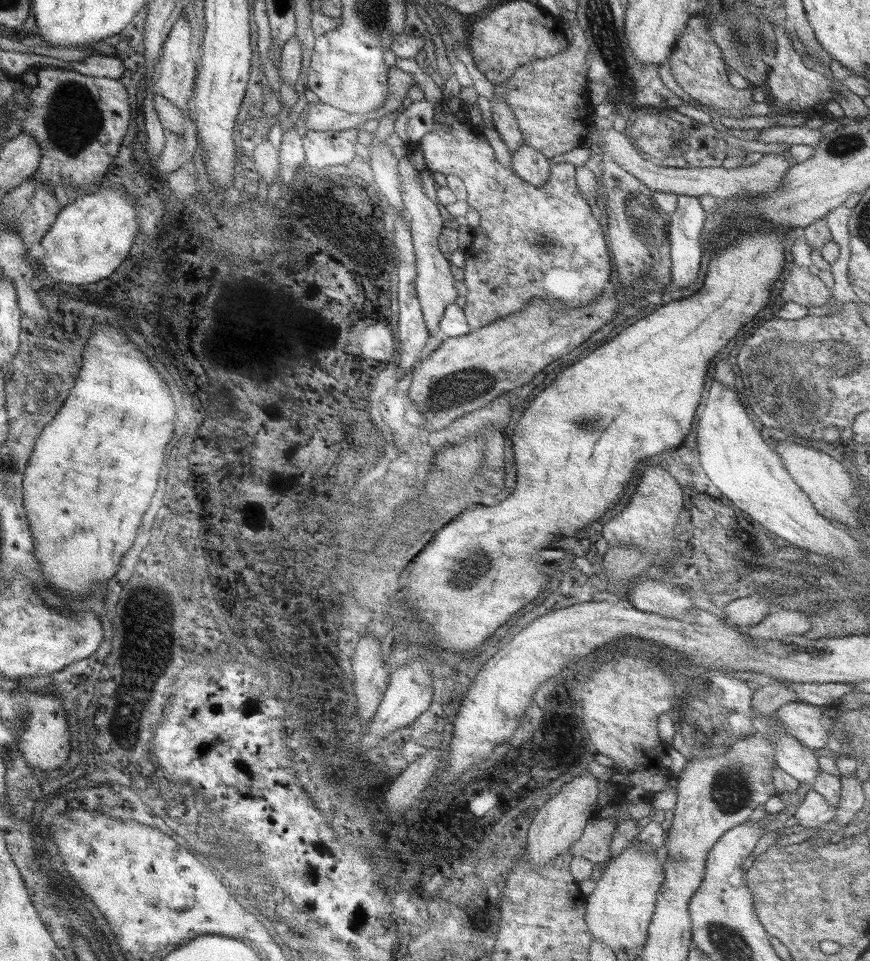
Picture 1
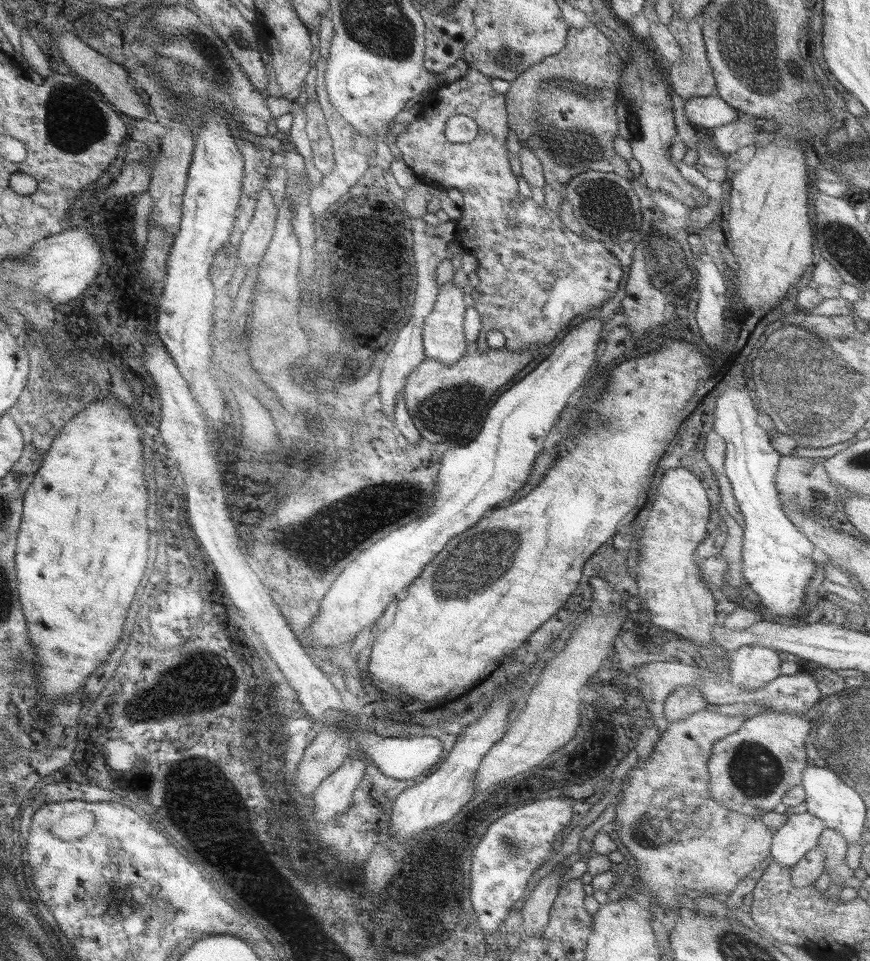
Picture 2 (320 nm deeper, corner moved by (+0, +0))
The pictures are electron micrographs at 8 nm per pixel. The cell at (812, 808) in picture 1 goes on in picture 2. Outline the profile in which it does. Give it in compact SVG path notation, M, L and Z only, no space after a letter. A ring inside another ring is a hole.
M807 812L792 813L771 836L770 858L781 868L790 869L803 854L816 846L823 823Z

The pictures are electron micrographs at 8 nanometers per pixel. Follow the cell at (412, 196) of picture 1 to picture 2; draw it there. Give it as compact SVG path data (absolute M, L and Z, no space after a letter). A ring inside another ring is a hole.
M452 280L438 286L438 293L431 312L422 326L422 352L424 359L439 361L445 366L459 361L471 344L465 340L462 324L464 321L465 304L461 301L463 293Z

